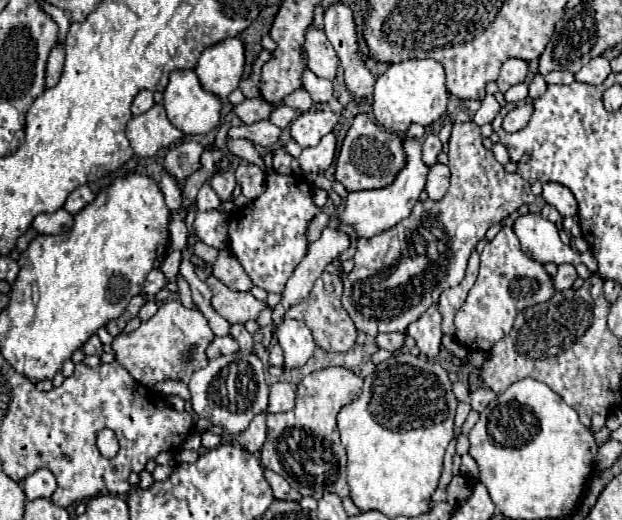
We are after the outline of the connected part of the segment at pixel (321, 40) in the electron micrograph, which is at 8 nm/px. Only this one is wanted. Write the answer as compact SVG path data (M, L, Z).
M311 26L307 30L305 52L307 52L307 66L311 72L315 72L321 78L335 80L339 60L337 60L335 50L331 48L331 42L327 40L323 30L317 30L315 26Z

